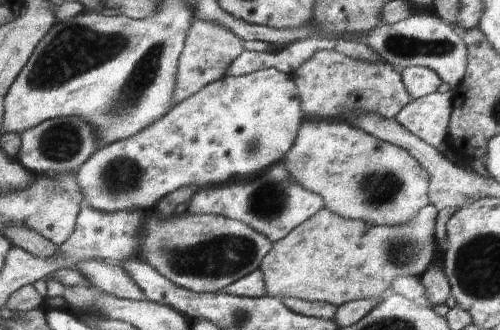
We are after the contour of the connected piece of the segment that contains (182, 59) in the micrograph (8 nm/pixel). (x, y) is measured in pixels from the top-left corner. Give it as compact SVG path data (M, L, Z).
M195 18L185 36L185 43L179 56L179 68L173 94L174 105L197 93L204 86L222 78L226 67L245 50L243 40L216 23Z

